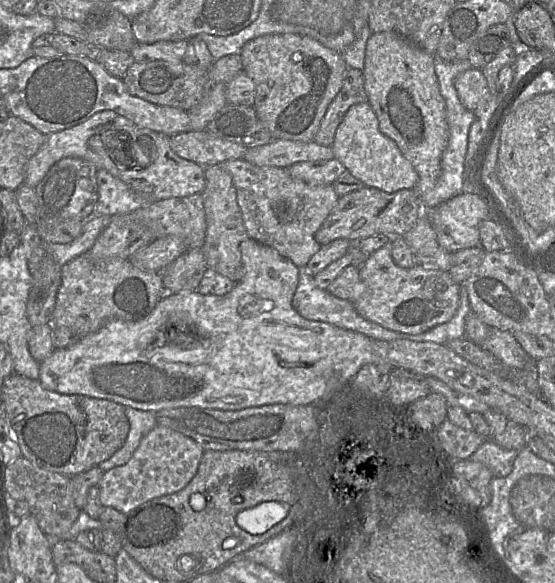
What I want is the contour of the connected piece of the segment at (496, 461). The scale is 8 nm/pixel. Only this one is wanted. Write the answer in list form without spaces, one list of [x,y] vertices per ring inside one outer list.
[[[486,440],[469,458],[471,461],[485,465],[493,478],[508,476],[514,467],[515,459],[520,450],[507,450],[492,440]]]

